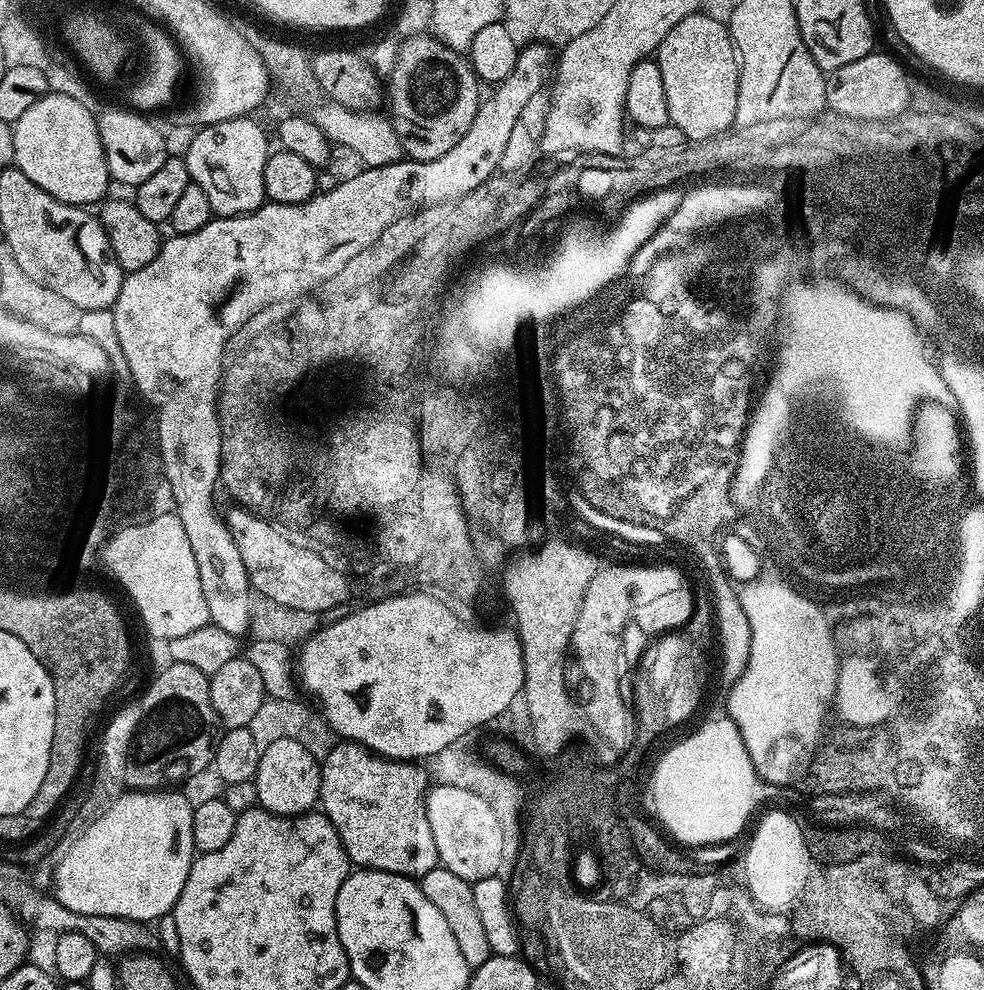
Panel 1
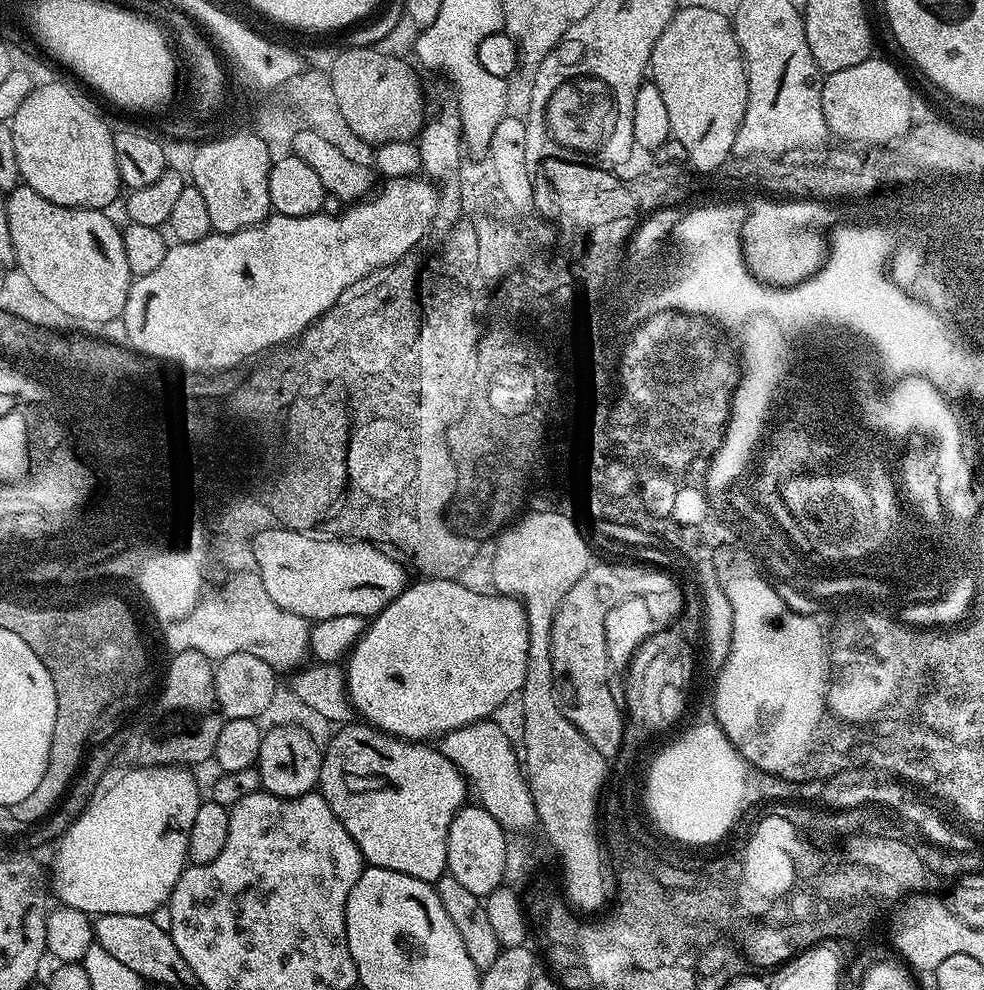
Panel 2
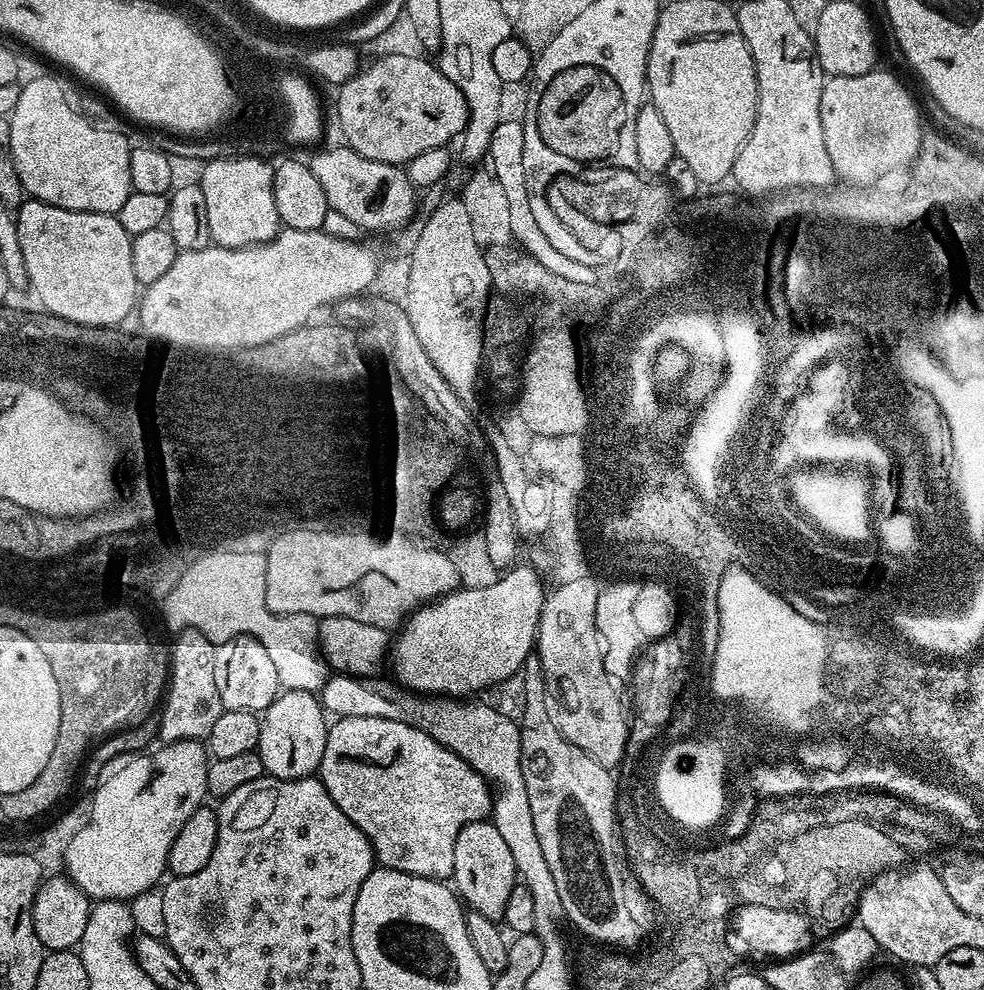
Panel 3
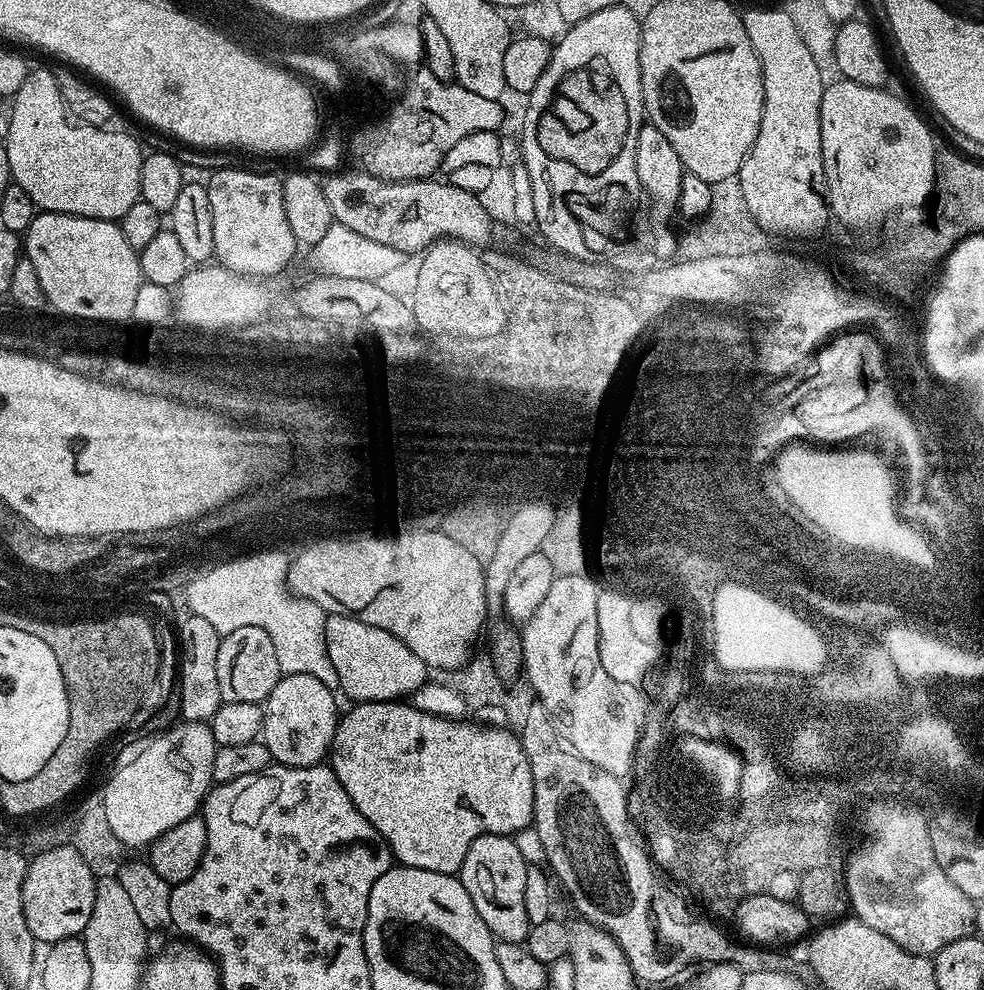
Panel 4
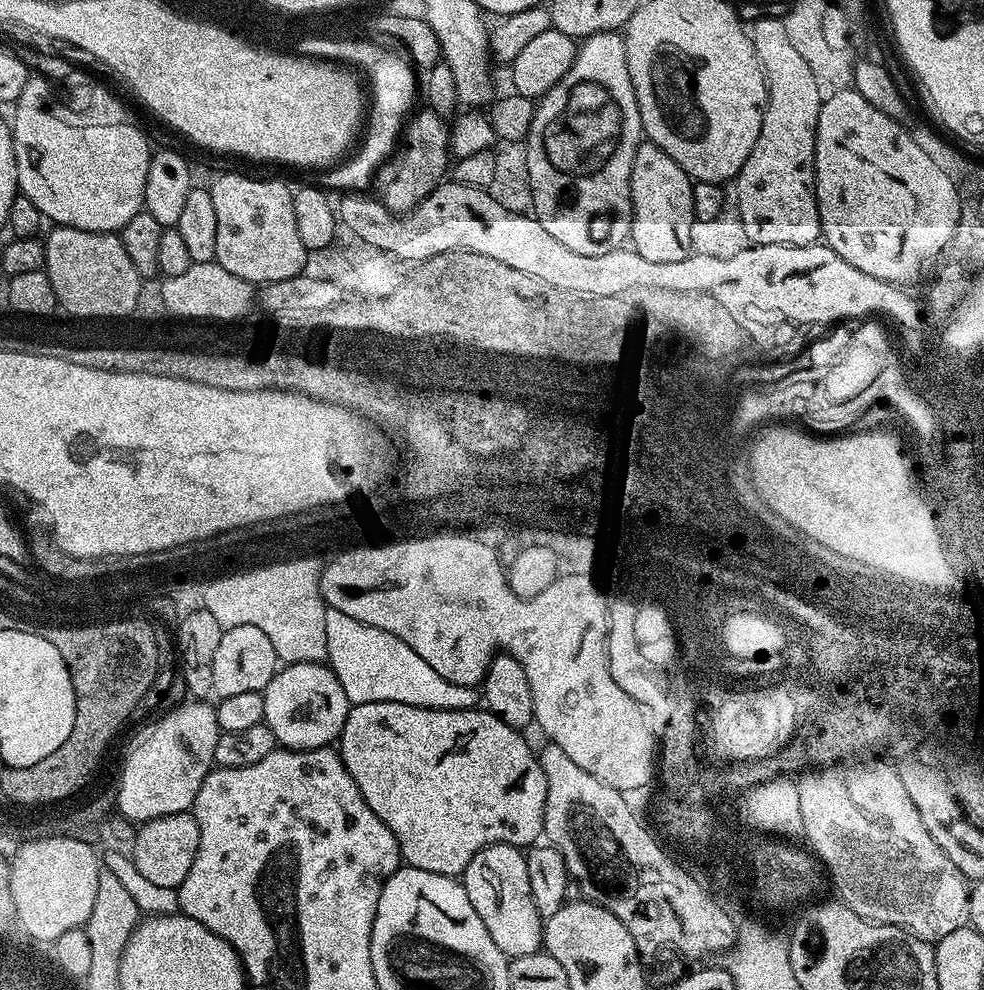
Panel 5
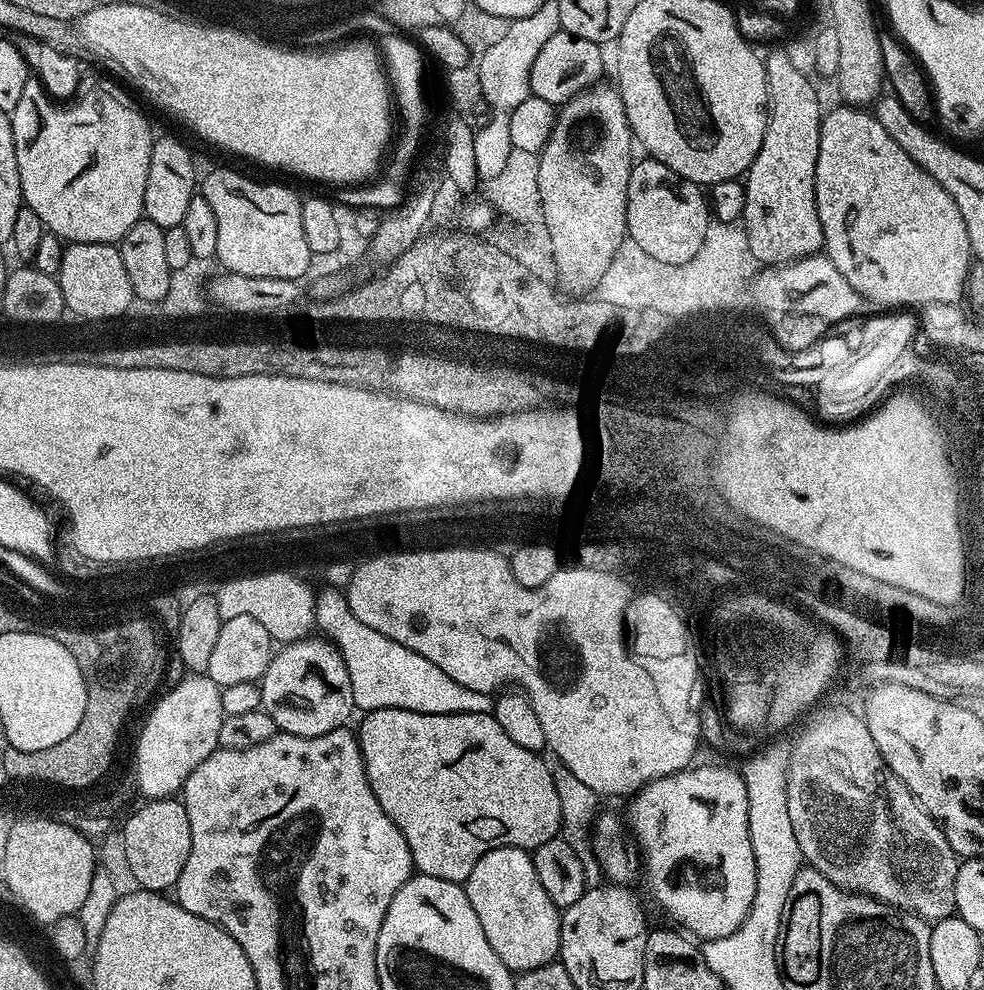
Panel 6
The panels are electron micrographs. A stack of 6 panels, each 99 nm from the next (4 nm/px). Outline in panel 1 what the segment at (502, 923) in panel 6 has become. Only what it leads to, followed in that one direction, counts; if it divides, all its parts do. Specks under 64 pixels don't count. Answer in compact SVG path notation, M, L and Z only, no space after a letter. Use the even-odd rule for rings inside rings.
M436 784L426 793L424 809L430 822L436 859L446 870L469 882L497 875L501 860L501 831L493 811L482 798L467 790Z

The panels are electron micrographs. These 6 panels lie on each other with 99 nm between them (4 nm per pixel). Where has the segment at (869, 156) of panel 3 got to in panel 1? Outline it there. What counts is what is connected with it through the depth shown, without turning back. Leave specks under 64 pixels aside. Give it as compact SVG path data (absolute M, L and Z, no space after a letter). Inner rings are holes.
M873 50L866 58L850 62L850 66L842 66L827 73L824 82L826 86L824 103L829 109L833 108L838 115L845 116L849 122L888 120L898 115L910 103L908 76L904 73L904 67L905 65L895 56Z

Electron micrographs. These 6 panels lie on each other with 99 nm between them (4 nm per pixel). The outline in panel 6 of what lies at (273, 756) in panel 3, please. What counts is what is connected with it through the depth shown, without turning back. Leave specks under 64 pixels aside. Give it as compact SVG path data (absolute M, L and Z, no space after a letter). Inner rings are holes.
M314 639L285 643L273 655L263 680L259 681L264 711L274 718L279 731L295 736L321 736L335 728L343 728L354 713L350 674L346 674L342 654L331 640Z

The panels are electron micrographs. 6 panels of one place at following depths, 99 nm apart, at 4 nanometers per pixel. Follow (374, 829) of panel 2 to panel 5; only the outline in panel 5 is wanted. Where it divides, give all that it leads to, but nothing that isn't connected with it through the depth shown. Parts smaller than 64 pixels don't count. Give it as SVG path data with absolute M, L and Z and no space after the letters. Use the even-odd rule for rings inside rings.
M366 702L353 704L349 707L348 717L342 726L338 737L338 751L350 778L358 786L366 806L386 822L390 834L400 847L401 861L407 867L418 870L430 870L430 874L442 874L453 878L463 877L466 866L478 854L481 848L488 848L491 844L511 844L513 846L532 846L544 836L544 815L546 814L546 774L540 765L539 755L523 740L517 729L502 722L500 716L487 710L475 708L459 708L458 710L434 710L433 708L419 708L406 706L402 702Z

